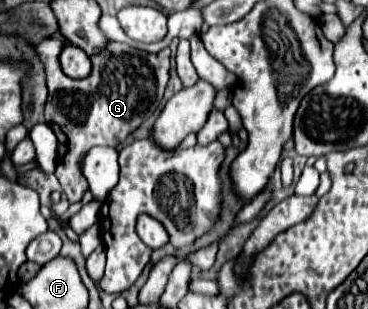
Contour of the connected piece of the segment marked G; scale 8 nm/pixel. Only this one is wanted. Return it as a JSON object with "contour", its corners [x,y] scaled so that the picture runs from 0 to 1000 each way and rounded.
{"contour":[[[120,126],[103,146],[103,178],[125,217],[130,333],[125,398],[163,450],[152,508],[152,573],[190,657],[207,657],[234,625],[239,599],[217,553],[217,515],[261,469],[321,476],[364,430],[435,340],[462,230],[462,159],[424,178],[359,159],[337,139],[293,139],[293,152],[250,184],[250,236],[234,256],[190,256],[163,230],[152,139]]]}

